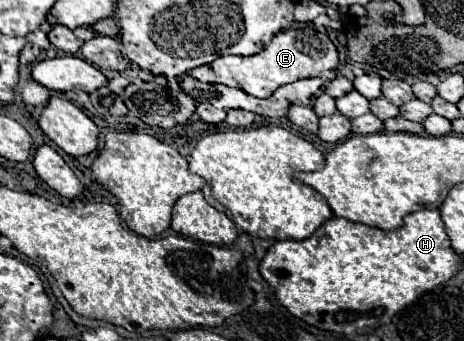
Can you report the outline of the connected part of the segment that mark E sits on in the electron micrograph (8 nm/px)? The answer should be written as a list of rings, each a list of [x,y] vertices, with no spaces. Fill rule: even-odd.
[[[303,26],[303,28],[289,28],[275,34],[259,54],[221,56],[211,64],[193,68],[189,74],[201,82],[211,82],[211,84],[219,82],[225,86],[239,88],[257,98],[269,98],[283,84],[289,84],[301,78],[313,78],[325,70],[335,70],[337,62],[339,62],[337,50],[329,40],[329,36],[323,32],[317,32],[311,26]]]

